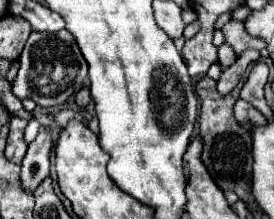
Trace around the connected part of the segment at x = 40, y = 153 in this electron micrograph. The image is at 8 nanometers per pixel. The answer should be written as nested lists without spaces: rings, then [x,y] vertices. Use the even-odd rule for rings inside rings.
[[[40,129],[38,137],[28,145],[28,153],[22,161],[20,183],[26,193],[34,193],[50,173],[50,147],[52,139],[46,129]]]

